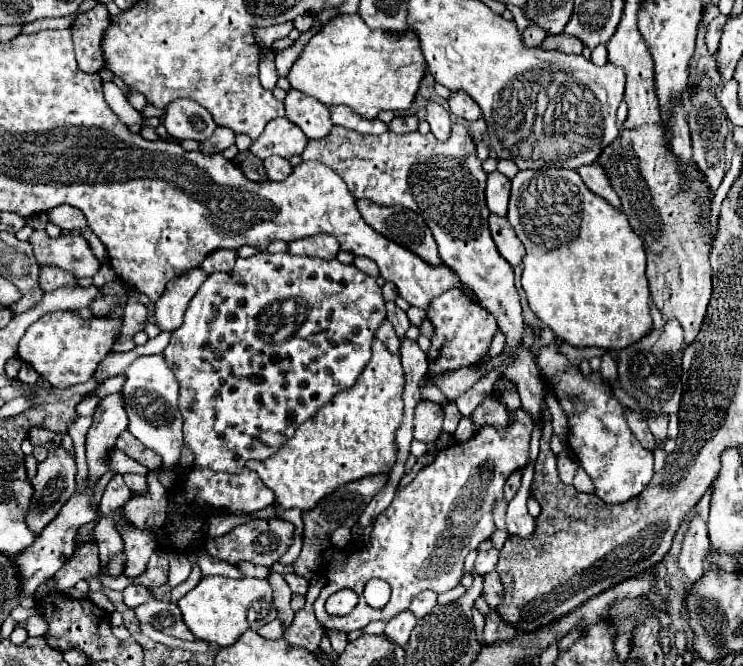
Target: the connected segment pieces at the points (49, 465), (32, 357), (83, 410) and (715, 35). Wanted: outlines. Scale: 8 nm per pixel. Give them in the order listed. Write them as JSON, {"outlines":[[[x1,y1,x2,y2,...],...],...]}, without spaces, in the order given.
{"outlines":[[[54,449,38,465,38,473,32,481,32,511,28,511,28,523,32,531,40,533,62,509,62,505,74,495,74,457,64,449]],[[54,311,42,315,32,323,18,345,18,357,28,361,50,385,60,385,60,389,86,383,98,363,110,353,112,345,118,341,122,329,120,315,82,319,78,311]],[[86,397,76,409,78,409,78,415,94,415,98,405,100,405,100,397]],[[718,15,716,19,712,19,706,27,706,47,708,47,708,53,714,55,718,51,718,41,720,41,720,35,722,35,722,25,726,23,726,15]]]}

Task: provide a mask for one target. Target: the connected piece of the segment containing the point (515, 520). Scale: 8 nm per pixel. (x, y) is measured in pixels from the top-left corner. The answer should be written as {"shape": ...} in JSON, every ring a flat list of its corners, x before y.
{"shape":[[534,465,524,467,524,475,522,475,522,483,518,493,508,501,508,509,506,509,506,529,510,535,520,535,520,537,530,537,536,521,532,515,528,515,526,509,526,501,530,495,530,483,532,483,532,475,534,475]]}

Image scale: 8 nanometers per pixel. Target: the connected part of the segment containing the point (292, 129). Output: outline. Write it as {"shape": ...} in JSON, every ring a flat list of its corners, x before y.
{"shape":[[282,117,268,123,264,133,252,143,250,153,254,153,262,161,270,155,290,159,294,155,300,155,306,143,308,143,308,137,302,133,302,129]]}

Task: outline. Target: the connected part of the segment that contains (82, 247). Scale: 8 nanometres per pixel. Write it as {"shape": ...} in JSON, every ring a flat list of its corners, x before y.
{"shape":[[34,231,30,243,40,265,58,265,60,269,74,273,74,277,94,277,100,269,100,261,82,235,62,235,52,239,46,231]]}

